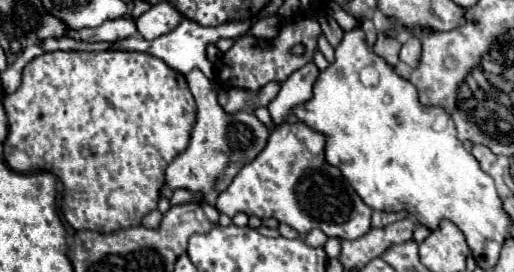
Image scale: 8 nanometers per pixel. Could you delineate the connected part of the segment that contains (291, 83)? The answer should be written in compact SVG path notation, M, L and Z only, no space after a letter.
M310 61L304 67L300 67L298 71L294 71L282 83L280 93L268 105L268 111L276 125L282 125L284 117L290 113L292 107L296 107L298 103L306 103L312 97L312 85L314 85L316 77L318 77L318 67L314 61Z

